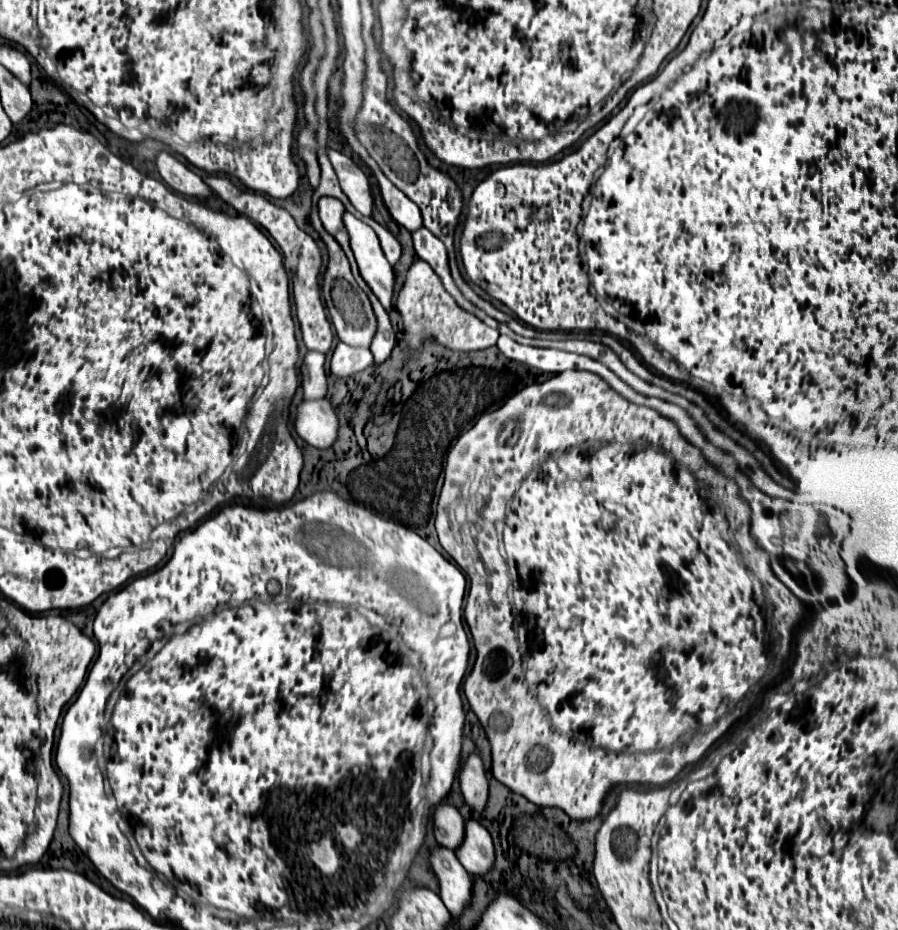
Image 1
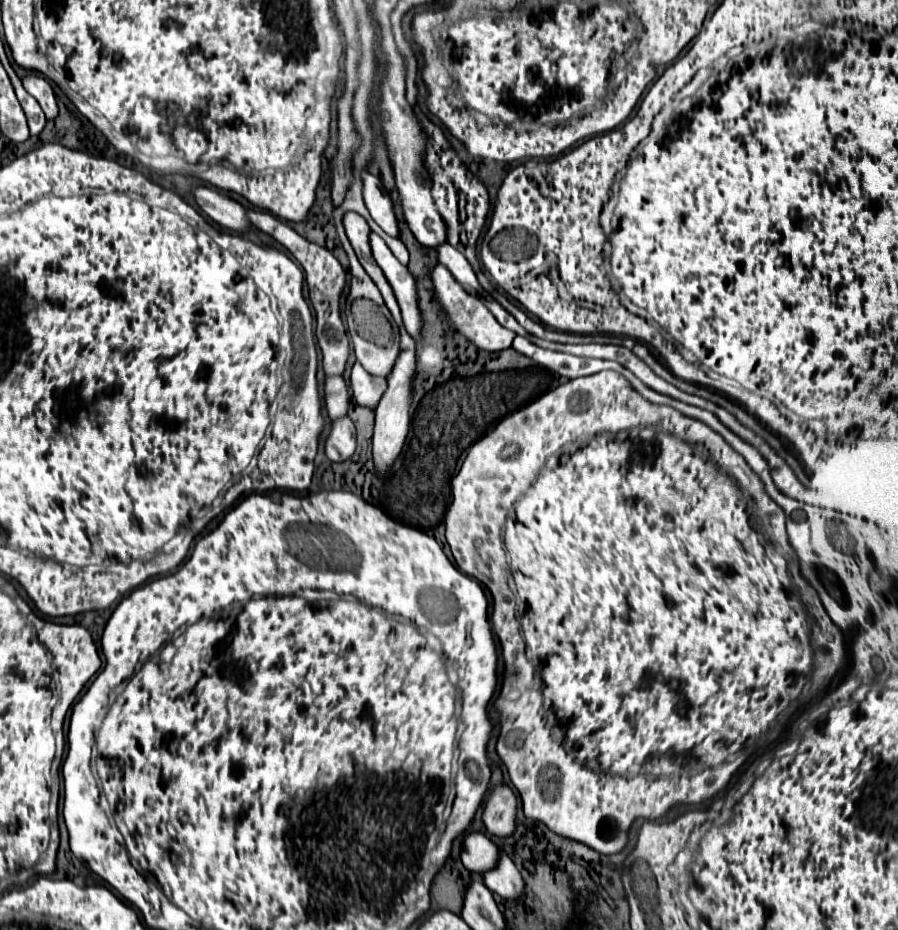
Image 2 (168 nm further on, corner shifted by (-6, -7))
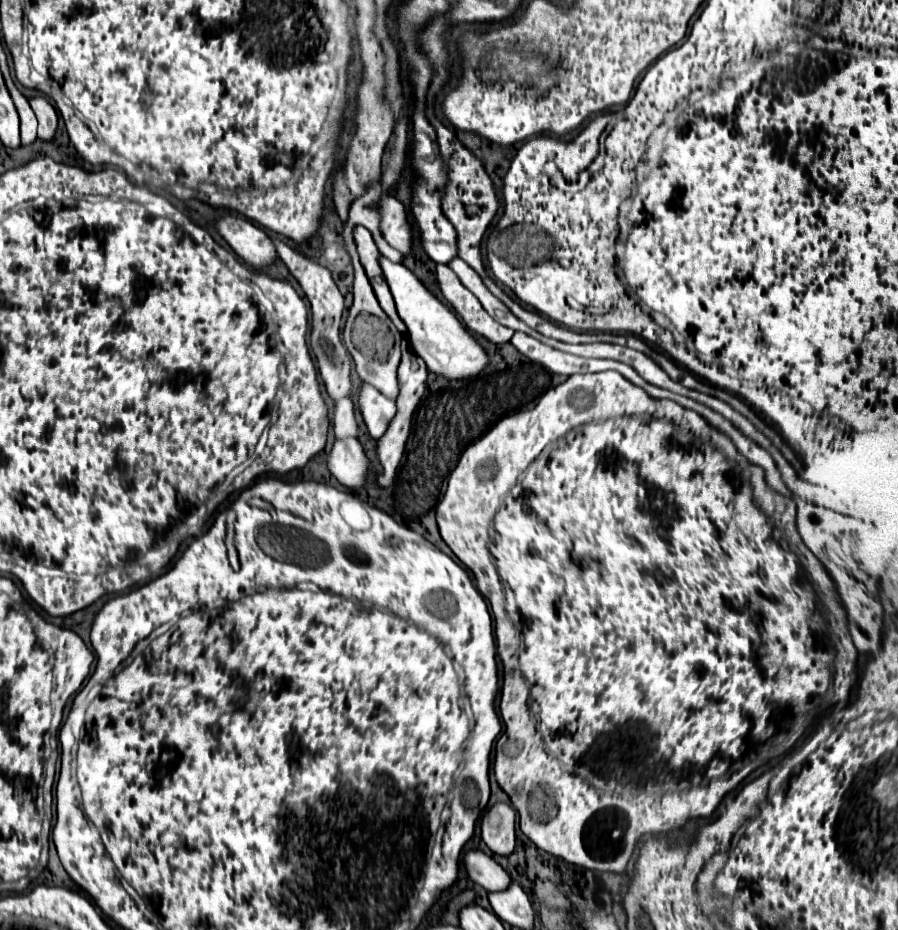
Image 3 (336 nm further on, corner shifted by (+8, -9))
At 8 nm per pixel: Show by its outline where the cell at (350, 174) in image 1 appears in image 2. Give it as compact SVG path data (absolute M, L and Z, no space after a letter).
M364 172L362 182L364 182L364 202L366 202L372 218L386 234L398 238L400 230L398 230L398 220L394 214L394 204L392 204L390 194L388 192L384 194L380 178Z

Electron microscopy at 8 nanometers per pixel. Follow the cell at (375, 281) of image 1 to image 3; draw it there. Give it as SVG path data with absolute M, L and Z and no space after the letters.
M380 256L380 268L396 302L398 316L408 328L410 346L416 352L416 356L420 356L426 362L430 372L448 378L470 378L486 368L488 358L478 340L462 326L458 316L450 312L448 306L444 306L434 294L430 294L404 264L394 264L388 258Z

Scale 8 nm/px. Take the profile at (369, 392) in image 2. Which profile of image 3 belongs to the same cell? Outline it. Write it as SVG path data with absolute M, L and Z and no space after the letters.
M368 384L360 386L360 390L356 394L356 406L374 440L378 440L386 432L390 420L396 414L394 400L386 398L384 394L380 394L376 388L372 388Z

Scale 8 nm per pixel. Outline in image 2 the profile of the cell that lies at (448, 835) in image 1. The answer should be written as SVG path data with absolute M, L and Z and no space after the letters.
M470 832L464 836L464 848L460 854L464 866L470 872L486 874L488 870L494 870L500 860L498 846L482 832Z

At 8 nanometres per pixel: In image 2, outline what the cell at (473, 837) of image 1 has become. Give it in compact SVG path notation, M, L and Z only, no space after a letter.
M502 852L500 854L500 862L496 870L486 872L484 876L484 884L498 896L506 898L506 900L520 900L524 896L524 888L526 882L520 874L520 870L516 868L516 864Z

